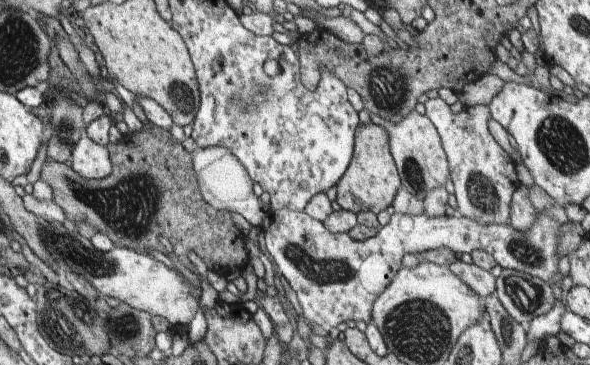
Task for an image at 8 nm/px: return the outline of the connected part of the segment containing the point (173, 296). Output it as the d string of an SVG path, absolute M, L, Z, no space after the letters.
M37 217L37 222L38 233L44 239L46 249L52 253L52 259L66 263L72 272L84 277L105 298L112 297L150 316L163 317L173 328L189 325L198 313L201 289L192 287L178 271L166 267L153 256L126 247L115 246L108 252L97 251L94 247L88 249L70 235L63 223L46 221L42 217Z

